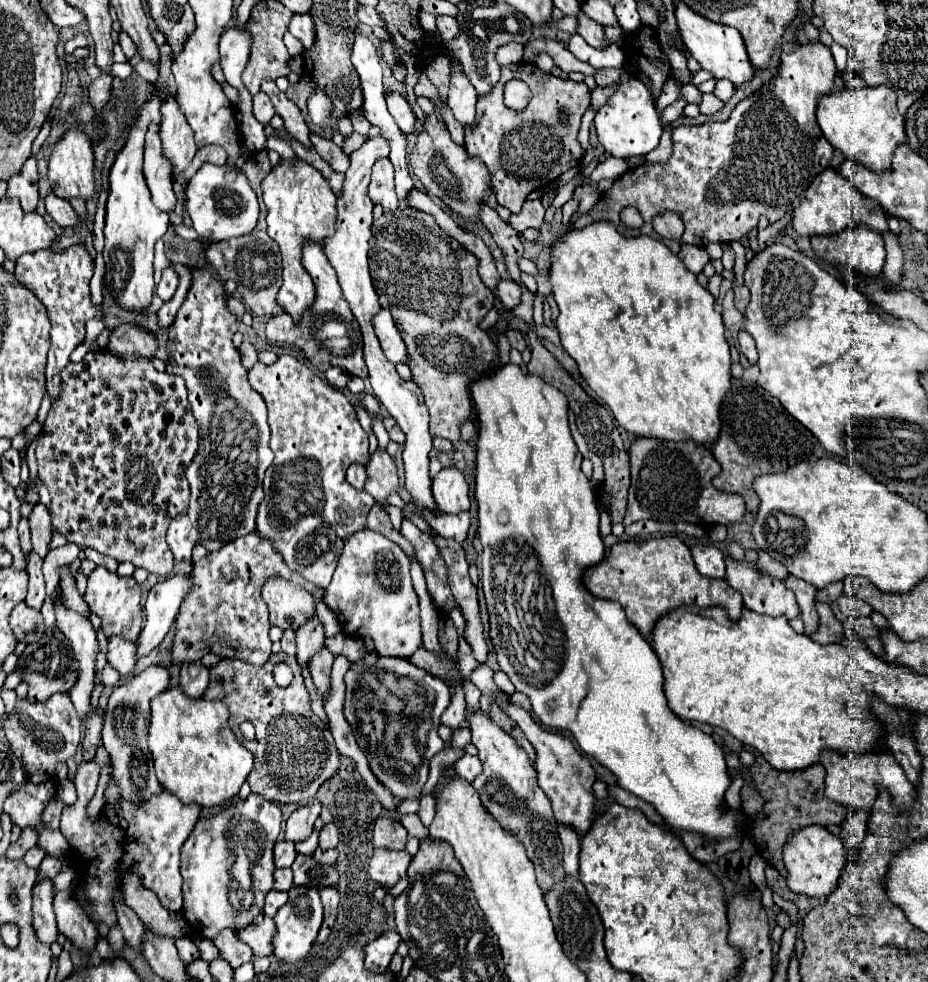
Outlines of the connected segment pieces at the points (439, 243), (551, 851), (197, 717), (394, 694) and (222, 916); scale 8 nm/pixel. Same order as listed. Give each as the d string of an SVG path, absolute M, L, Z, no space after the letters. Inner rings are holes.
M399 206L391 214L383 212L381 218L375 218L371 234L369 272L373 286L379 302L391 310L403 342L407 342L407 366L411 368L413 382L425 396L431 416L431 434L455 442L461 438L459 426L465 420L473 420L473 400L469 394L471 382L483 376L491 368L489 364L495 364L497 360L497 346L489 334L479 328L479 320L493 308L495 298L477 274L479 260L439 228L431 214L411 206Z
M481 710L469 716L469 728L473 734L473 744L479 750L479 758L483 762L483 772L473 780L473 788L479 790L483 804L487 810L511 830L527 850L529 860L535 866L537 882L541 890L551 890L555 882L559 882L563 872L563 846L557 832L557 822L551 812L551 802L537 786L537 772L533 768L527 752L503 730L499 728L487 714Z
M179 686L157 694L151 702L151 726L149 726L149 750L153 754L155 774L159 784L175 794L183 804L197 802L199 806L211 808L233 798L253 768L253 756L237 740L229 726L229 710L223 702L207 702L203 698L187 698Z
M367 652L363 660L351 664L345 686L345 718L353 728L357 744L363 744L375 778L399 800L421 798L429 776L429 760L443 750L437 728L441 714L449 706L449 686L409 660L377 656L373 652ZM401 704L405 710L401 710ZM365 710L373 718L373 732L369 736L361 734L361 712Z
M249 794L221 812L201 818L181 848L183 876L183 918L203 938L213 938L223 928L241 930L263 912L265 894L273 888L273 846L281 830L281 810L277 804ZM233 864L249 866L249 882L239 882L231 872Z

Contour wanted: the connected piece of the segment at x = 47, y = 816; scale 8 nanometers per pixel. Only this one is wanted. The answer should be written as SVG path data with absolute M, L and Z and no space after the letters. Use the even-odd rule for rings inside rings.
M55 796L55 798L51 798L51 802L47 804L47 808L45 808L45 812L43 812L43 820L51 826L51 828L59 828L59 818L61 818L61 810L65 808L65 802L59 798L59 796Z

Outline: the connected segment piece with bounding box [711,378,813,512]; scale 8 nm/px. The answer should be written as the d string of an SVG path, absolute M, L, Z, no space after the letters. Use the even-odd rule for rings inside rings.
M731 378L731 390L725 394L721 406L721 432L711 450L715 458L721 460L721 474L713 478L713 484L723 492L741 494L747 510L757 512L759 498L755 498L751 488L753 478L787 470L789 466L813 456L813 434L787 414L781 402L767 394L759 384Z

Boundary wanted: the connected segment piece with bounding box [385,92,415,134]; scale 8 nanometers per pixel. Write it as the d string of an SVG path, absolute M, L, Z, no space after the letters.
M397 92L385 94L385 100L387 100L387 108L389 108L391 116L395 118L395 122L399 124L399 128L405 134L411 134L413 132L413 124L415 124L415 116L413 116L407 100Z

